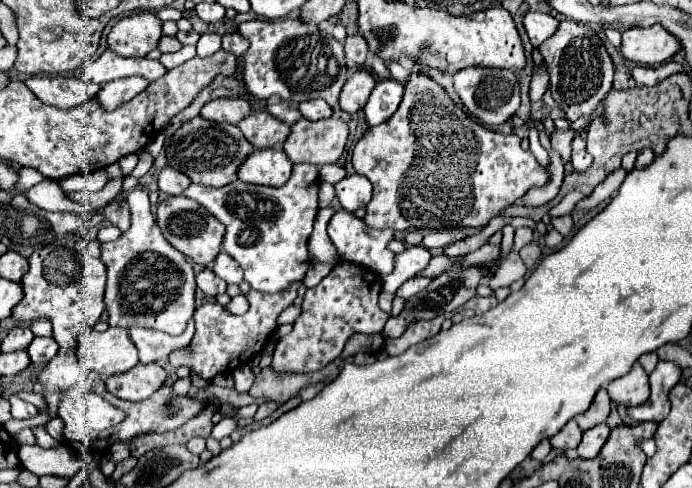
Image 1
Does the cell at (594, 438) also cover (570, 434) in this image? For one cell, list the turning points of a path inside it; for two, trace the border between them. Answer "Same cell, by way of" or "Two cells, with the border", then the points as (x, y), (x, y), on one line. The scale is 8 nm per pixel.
Two cells, with the border (575, 455), (577, 447), (579, 447), (579, 445), (581, 444), (584, 432)

